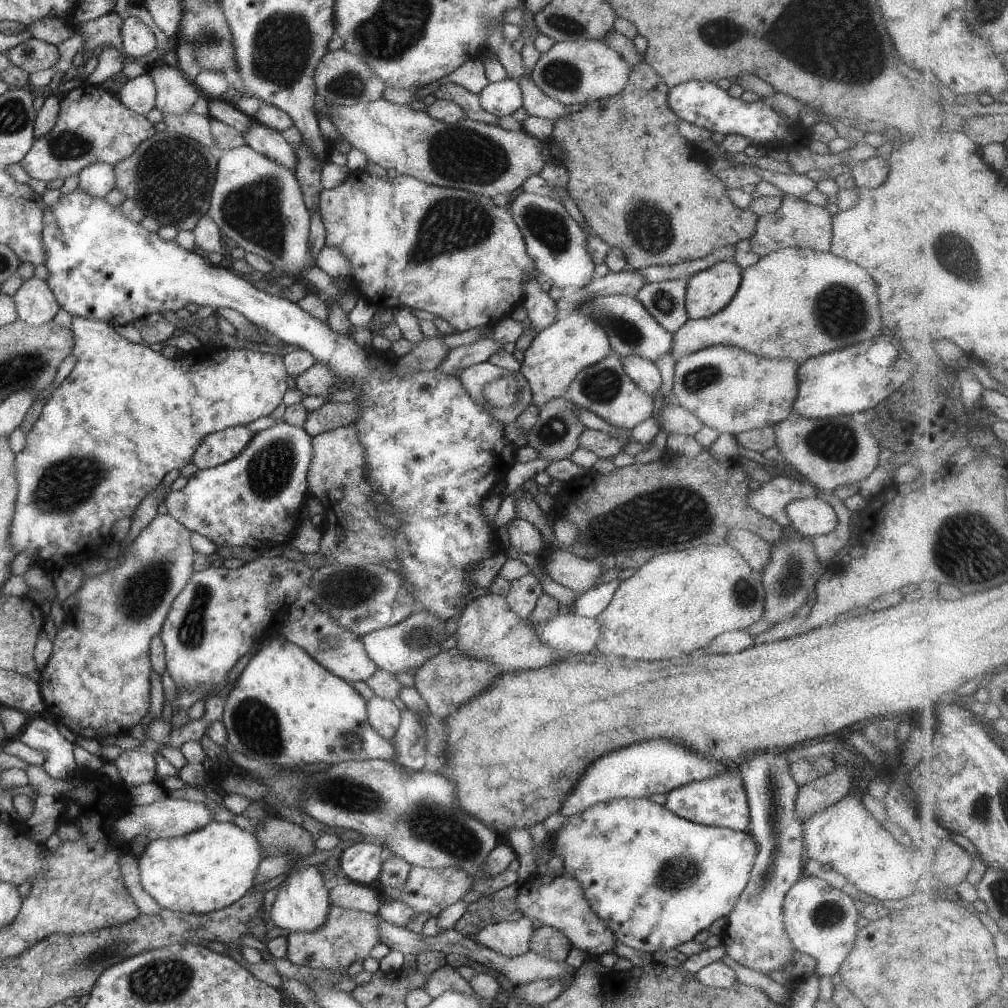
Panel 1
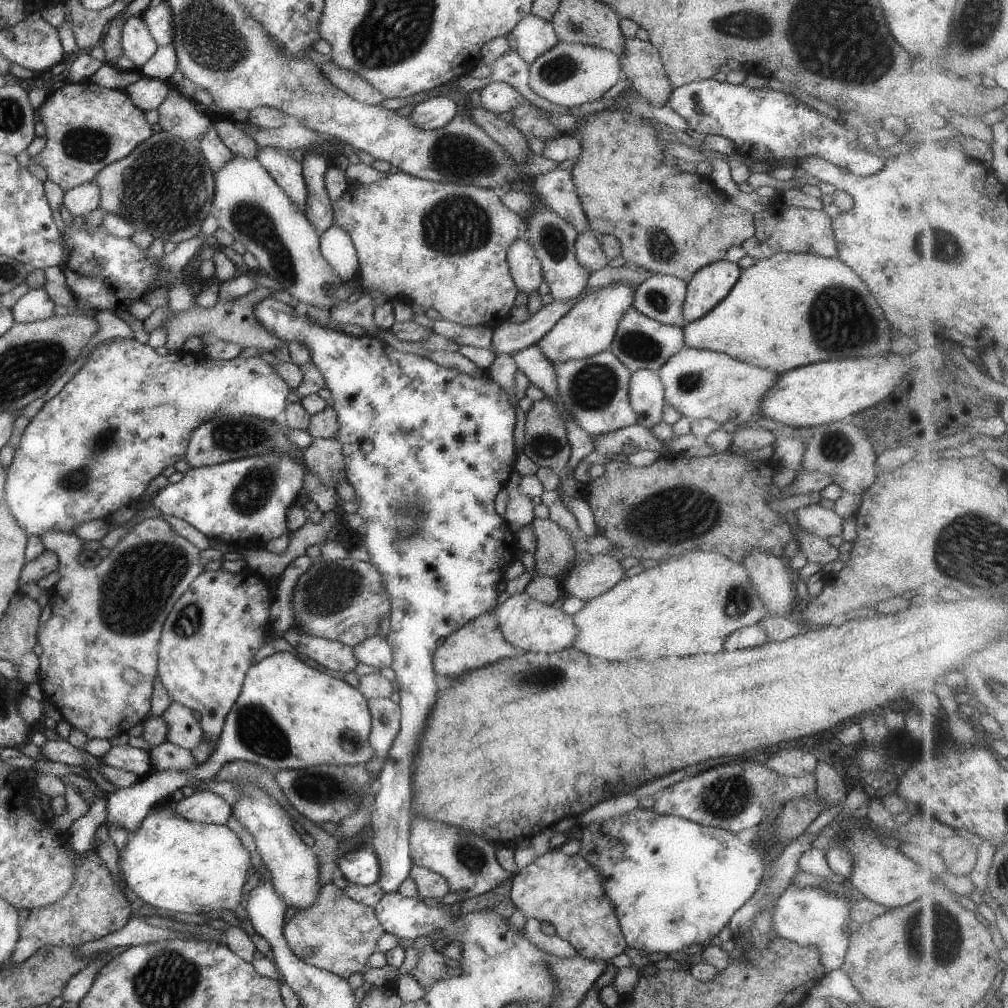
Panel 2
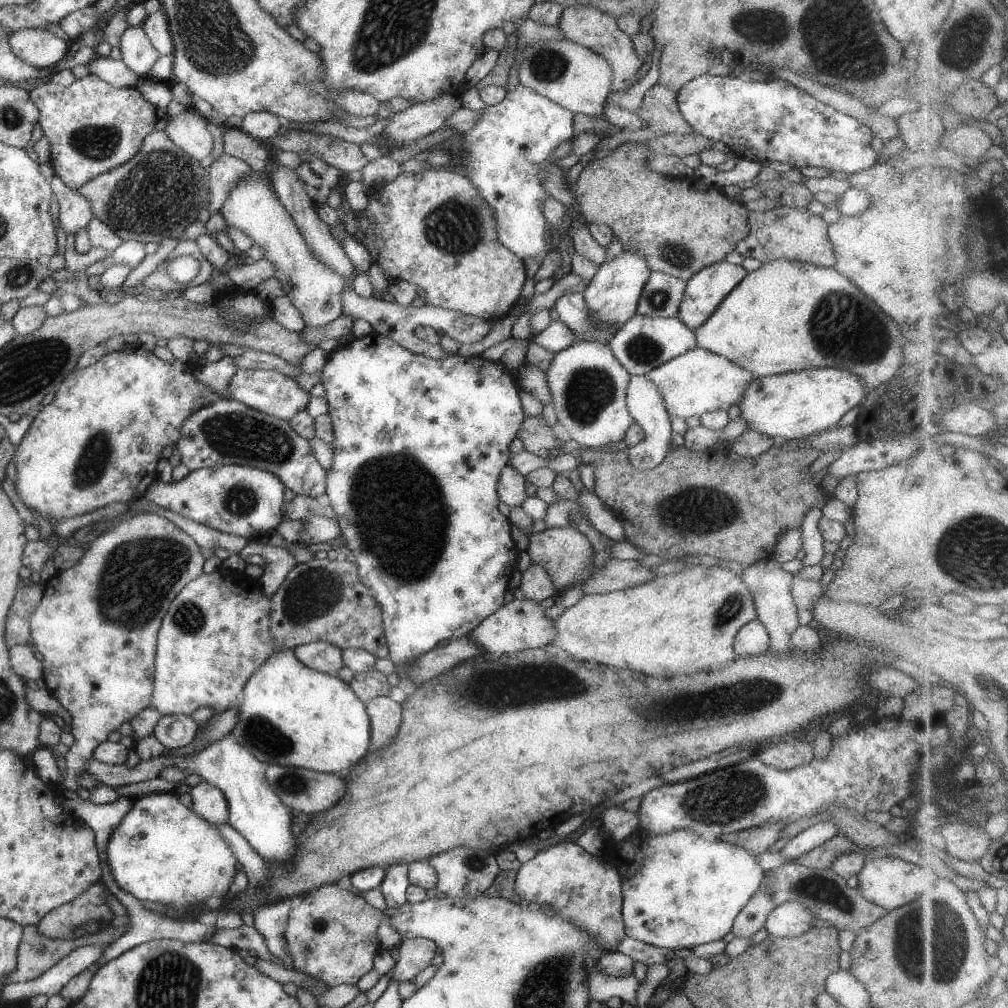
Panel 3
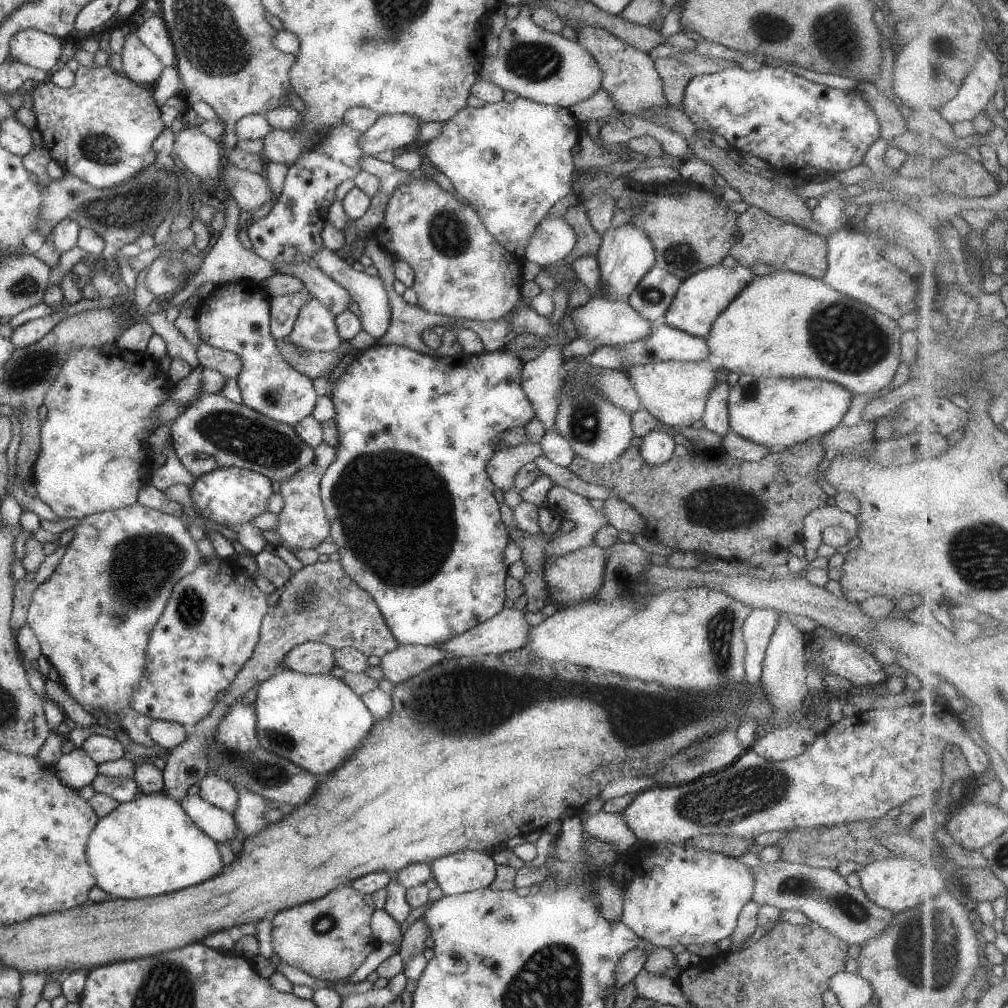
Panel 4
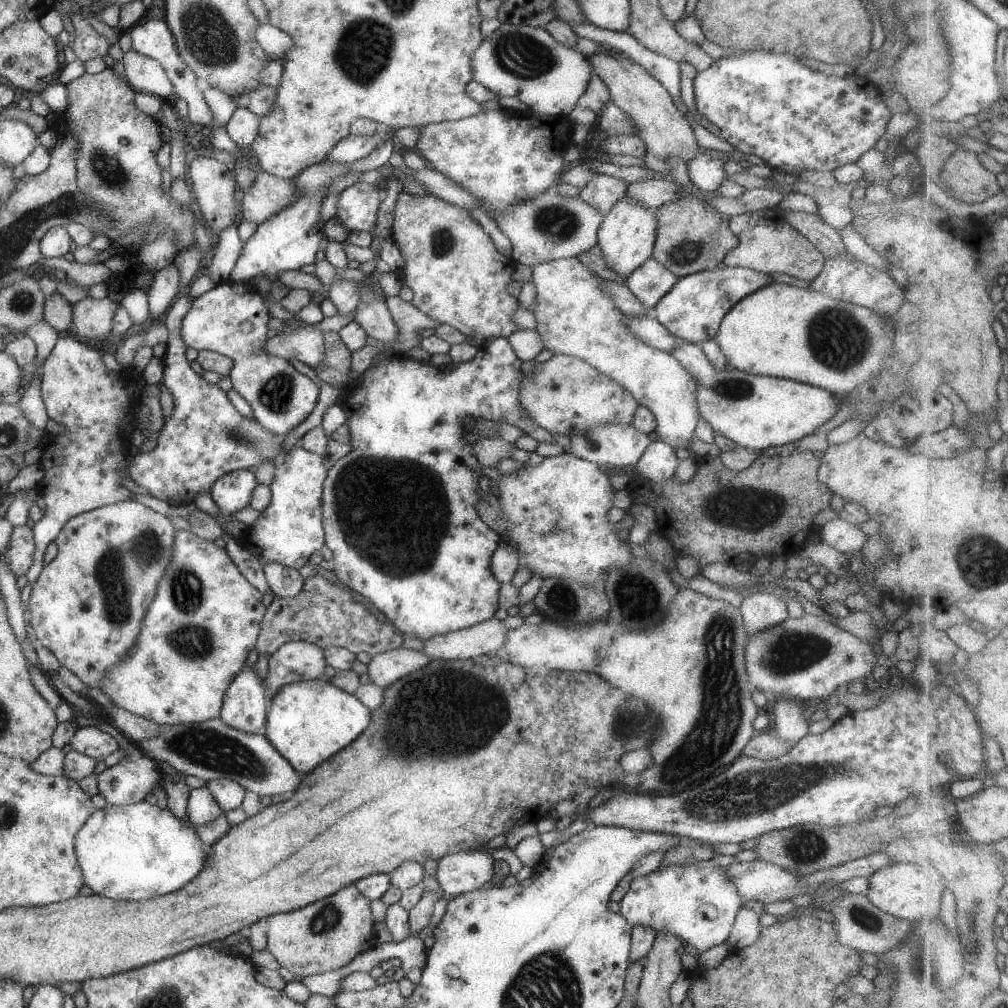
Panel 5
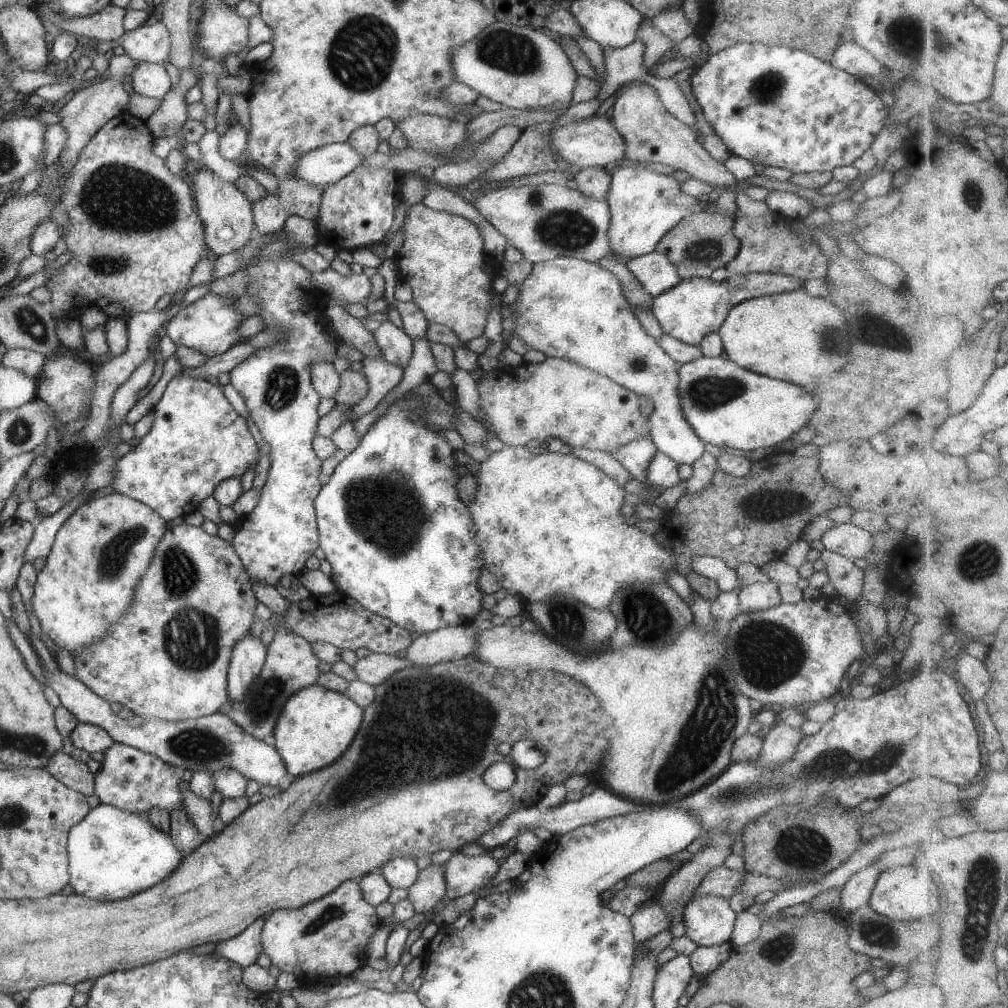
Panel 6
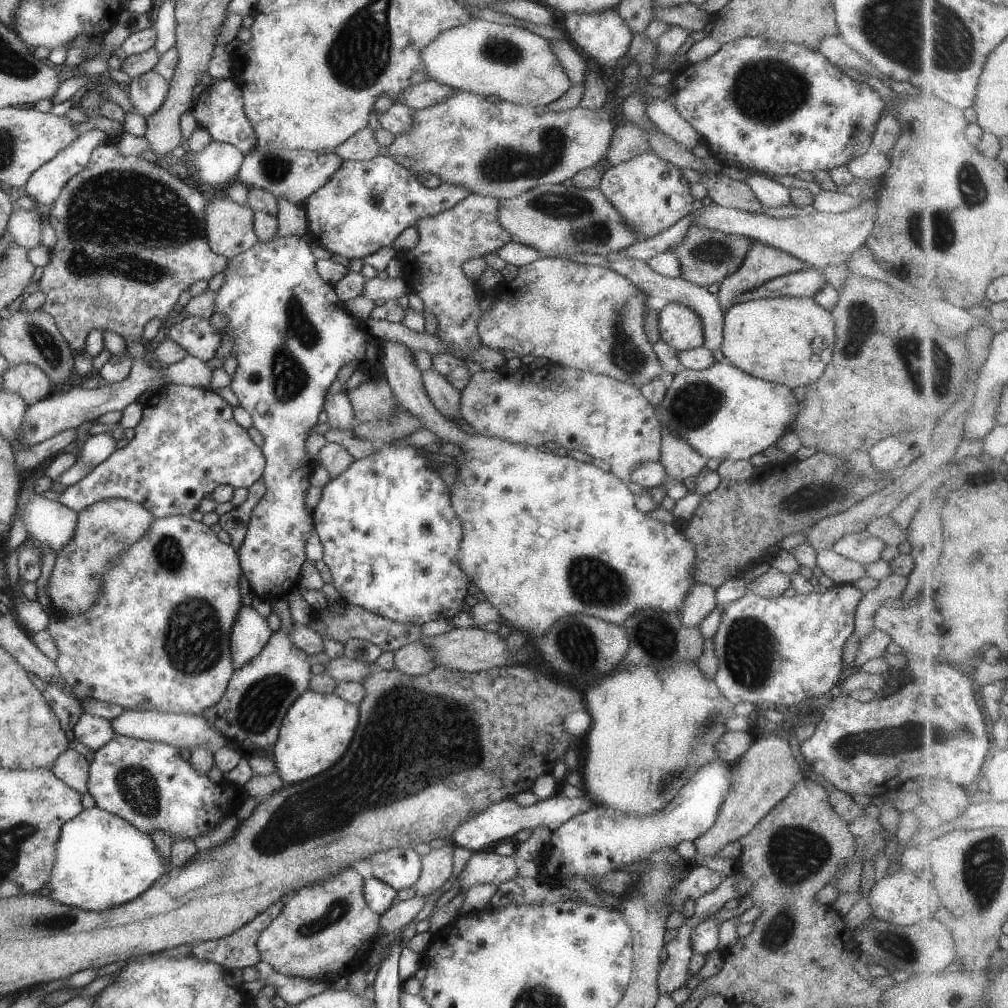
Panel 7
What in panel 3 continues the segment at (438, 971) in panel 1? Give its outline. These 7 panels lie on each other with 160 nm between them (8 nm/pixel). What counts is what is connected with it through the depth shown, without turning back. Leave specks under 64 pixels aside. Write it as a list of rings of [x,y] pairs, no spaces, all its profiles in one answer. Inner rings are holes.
[[[421,937],[403,938],[399,948],[399,958],[394,962],[391,979],[411,981],[411,979],[431,962],[438,946],[429,939]]]

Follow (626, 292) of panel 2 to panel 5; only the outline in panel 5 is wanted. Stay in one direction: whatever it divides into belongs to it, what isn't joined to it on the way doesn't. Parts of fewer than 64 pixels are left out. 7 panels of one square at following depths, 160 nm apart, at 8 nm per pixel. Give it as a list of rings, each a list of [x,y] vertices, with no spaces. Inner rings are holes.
[[[624,194],[603,217],[603,222],[597,232],[597,247],[601,250],[605,262],[609,264],[609,268],[617,272],[619,276],[629,276],[629,272],[633,272],[645,260],[652,258],[655,234],[657,234],[655,212],[657,212],[655,208],[647,208]]]

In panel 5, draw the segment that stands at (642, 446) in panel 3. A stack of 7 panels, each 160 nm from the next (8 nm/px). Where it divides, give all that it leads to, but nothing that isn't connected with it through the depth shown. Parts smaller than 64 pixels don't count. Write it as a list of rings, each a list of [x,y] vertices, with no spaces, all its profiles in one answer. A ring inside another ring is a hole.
[[[660,440],[650,442],[634,465],[634,470],[640,478],[647,479],[650,483],[671,478],[679,462],[674,449],[670,444],[662,443]]]

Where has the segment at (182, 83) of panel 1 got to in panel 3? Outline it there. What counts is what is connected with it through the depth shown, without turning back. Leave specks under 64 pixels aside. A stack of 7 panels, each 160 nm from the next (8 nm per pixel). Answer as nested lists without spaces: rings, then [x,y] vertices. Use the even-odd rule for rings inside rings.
[[[187,107],[174,117],[165,116],[167,122],[164,128],[169,140],[184,150],[191,159],[199,162],[211,152],[213,141],[205,126],[207,121],[196,110]]]

